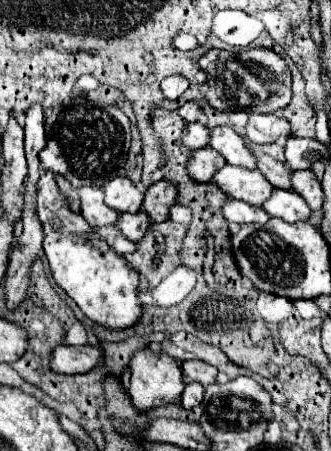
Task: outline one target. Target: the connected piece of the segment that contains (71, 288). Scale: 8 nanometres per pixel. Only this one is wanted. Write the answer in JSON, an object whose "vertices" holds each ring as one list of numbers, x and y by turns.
{"vertices":[[50,176,42,178,38,190,42,190,44,186,46,186,46,190,44,190,46,194,40,194,40,198,38,198,38,214,44,224,44,254,50,262,50,270,52,270,56,284,96,324,100,324,108,330,124,330,124,328,136,326,144,312,142,302,138,298,140,274,124,260,122,254,136,252,138,244,128,240,118,230,118,226,94,228,96,236,100,236,104,240,100,240,96,236,90,236,90,238,80,236,80,234,92,234,92,226,82,218,82,214,74,214,68,208,66,200,62,200,60,192,56,192,56,182]]}

